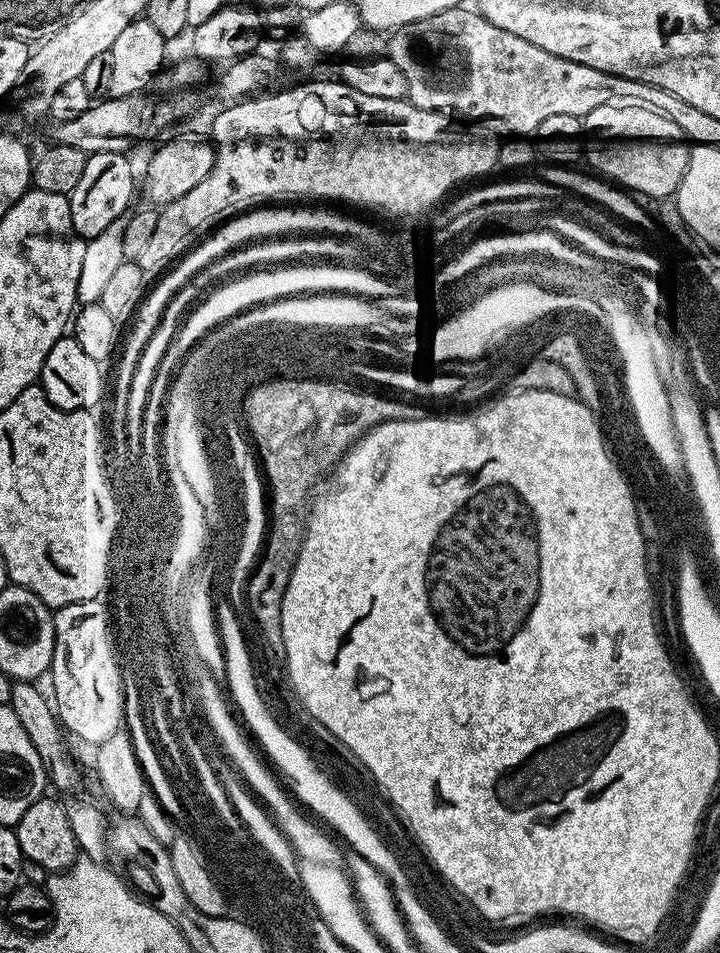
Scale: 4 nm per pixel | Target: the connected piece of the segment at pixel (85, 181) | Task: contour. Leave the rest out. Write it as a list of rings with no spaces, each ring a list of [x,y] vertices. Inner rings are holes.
[[[122,152],[91,153],[86,162],[86,170],[82,170],[82,179],[67,196],[70,202],[70,222],[85,241],[102,234],[102,230],[106,230],[114,218],[125,215],[133,207],[132,191],[135,188],[137,191],[138,180],[132,177],[132,164],[128,158]]]

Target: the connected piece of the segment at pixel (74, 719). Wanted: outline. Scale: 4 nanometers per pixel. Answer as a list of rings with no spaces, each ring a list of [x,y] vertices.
[[[83,600],[54,612],[56,637],[50,669],[54,707],[61,725],[91,746],[98,746],[121,731],[125,719],[124,690],[110,635],[110,608],[102,601]]]

